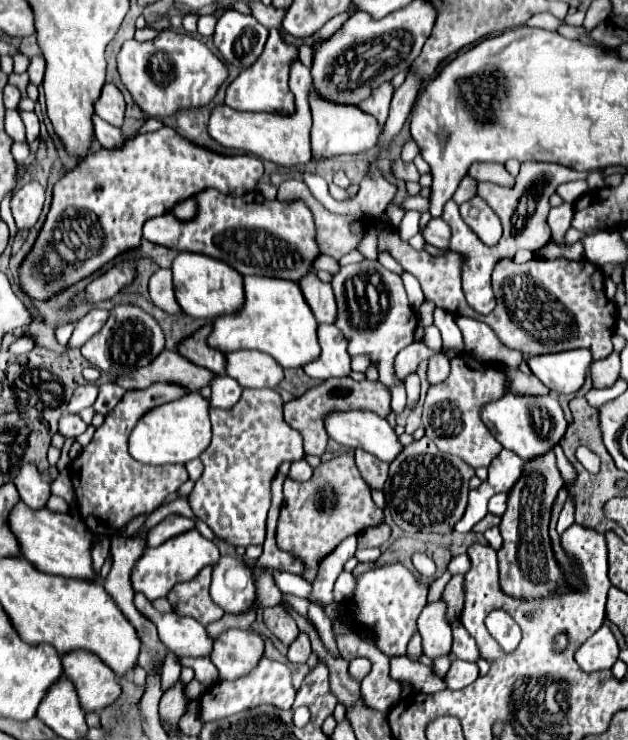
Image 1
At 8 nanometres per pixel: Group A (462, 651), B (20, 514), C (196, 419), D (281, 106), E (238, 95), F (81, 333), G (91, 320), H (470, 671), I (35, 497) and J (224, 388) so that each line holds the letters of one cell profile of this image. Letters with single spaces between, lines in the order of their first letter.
A
B
C
D E
F G
H
I
J

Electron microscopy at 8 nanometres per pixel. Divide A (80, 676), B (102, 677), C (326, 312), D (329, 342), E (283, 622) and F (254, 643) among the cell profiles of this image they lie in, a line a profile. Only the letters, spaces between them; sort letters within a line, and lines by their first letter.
A B
C
D
E
F

